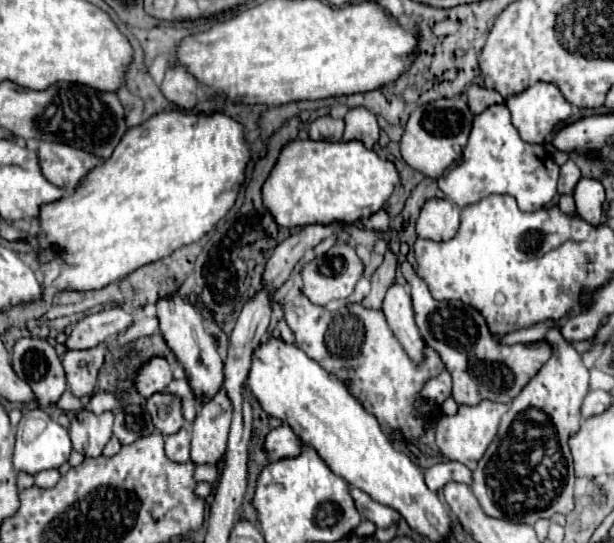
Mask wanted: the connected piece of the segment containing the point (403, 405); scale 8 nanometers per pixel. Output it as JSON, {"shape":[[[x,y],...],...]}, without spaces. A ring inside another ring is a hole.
{"shape":[[[308,301],[304,303],[304,313],[296,313],[292,305],[284,305],[282,311],[296,337],[296,345],[308,357],[318,361],[328,373],[348,383],[350,395],[356,397],[364,409],[378,419],[386,435],[400,429],[406,439],[420,437],[428,429],[428,423],[438,419],[438,413],[434,413],[430,421],[418,419],[414,405],[422,385],[444,369],[440,357],[436,351],[426,347],[424,363],[412,363],[394,333],[388,329],[382,311],[368,311],[366,307],[360,307],[360,303],[350,303],[340,311],[328,311],[326,307],[318,307]]]}

